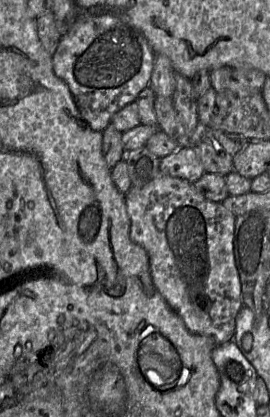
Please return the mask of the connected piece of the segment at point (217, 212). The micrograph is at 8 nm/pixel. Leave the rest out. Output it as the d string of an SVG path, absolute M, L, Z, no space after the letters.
M159 172L155 178L143 187L131 186L125 194L125 204L130 218L130 239L134 243L142 246L148 253L150 272L154 286L167 304L182 318L185 326L191 333L209 336L213 338L218 345L232 341L235 335L237 313L243 306L240 278L235 264L233 249L236 216L226 209L221 202L213 202L206 199L204 195L196 189L194 183L185 179L169 176L162 172Z

